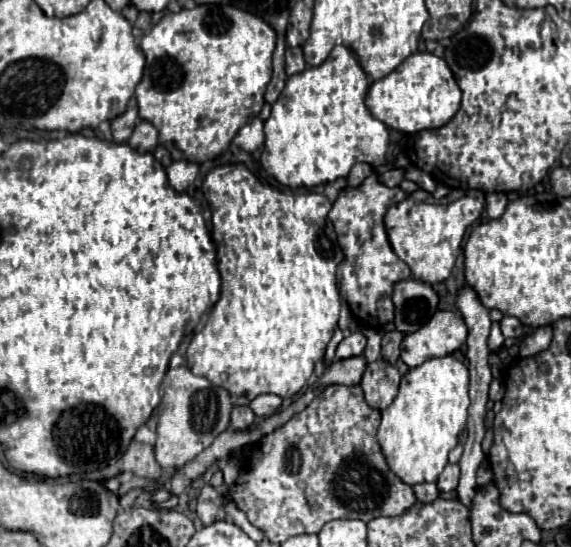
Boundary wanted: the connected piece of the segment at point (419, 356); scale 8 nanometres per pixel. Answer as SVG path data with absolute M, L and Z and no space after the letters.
M437 311L419 331L405 335L401 343L401 359L407 367L417 367L433 357L455 353L467 339L467 325L453 311Z

